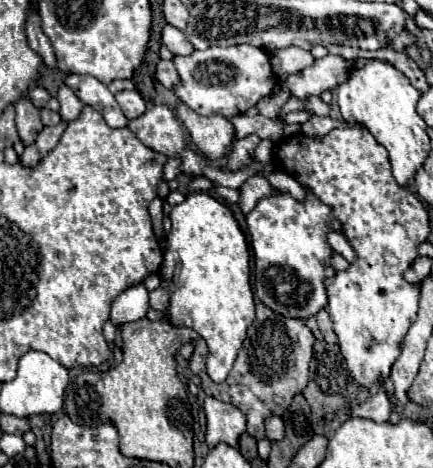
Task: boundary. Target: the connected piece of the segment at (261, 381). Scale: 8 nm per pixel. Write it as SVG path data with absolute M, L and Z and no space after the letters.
M256 300L256 318L248 328L248 336L238 352L238 358L222 384L216 384L206 374L206 342L194 340L194 354L190 358L190 370L202 380L202 388L208 396L220 400L230 400L248 420L248 434L256 440L264 438L264 420L270 416L282 416L290 406L294 394L302 392L308 384L308 366L312 360L314 334L304 324L304 320L284 318Z

